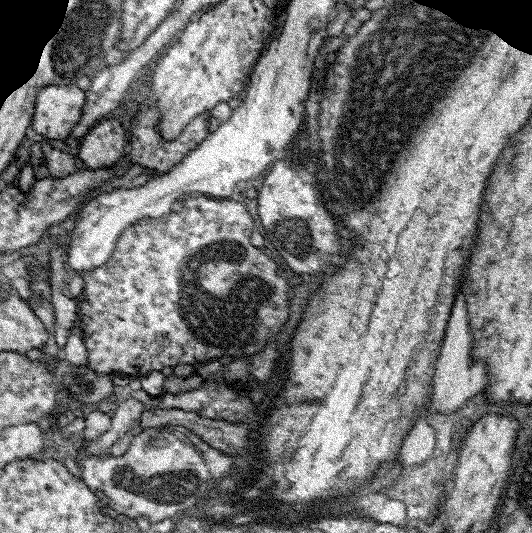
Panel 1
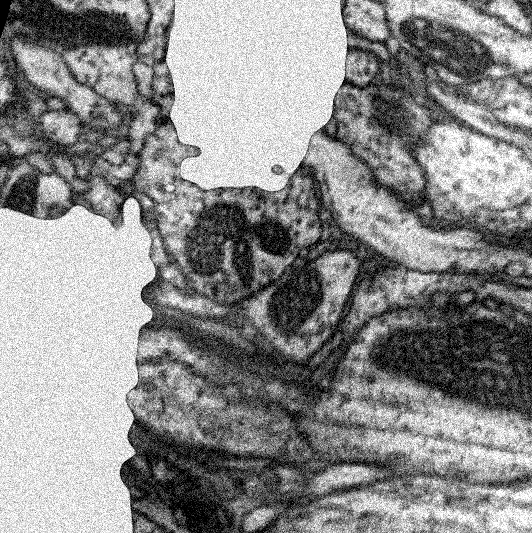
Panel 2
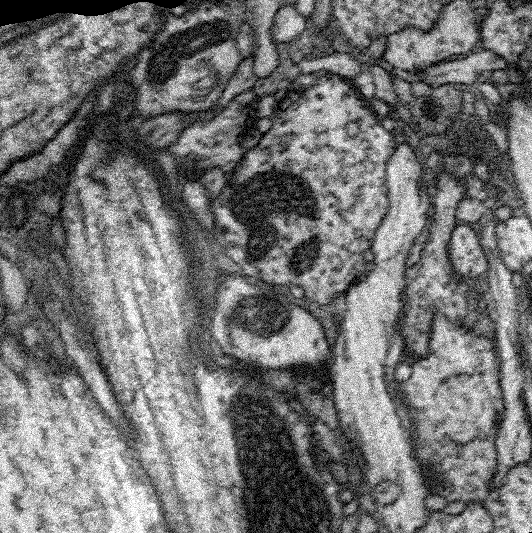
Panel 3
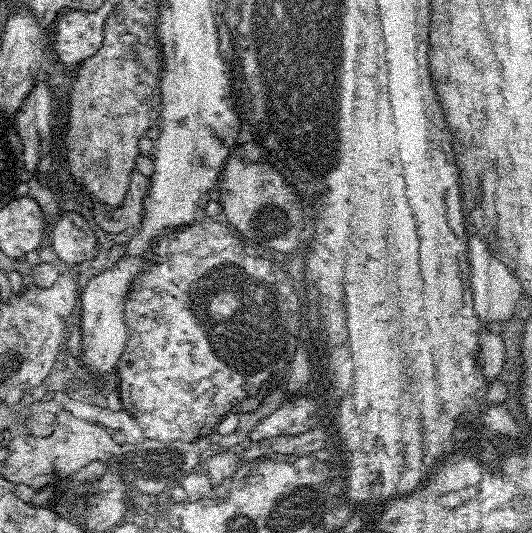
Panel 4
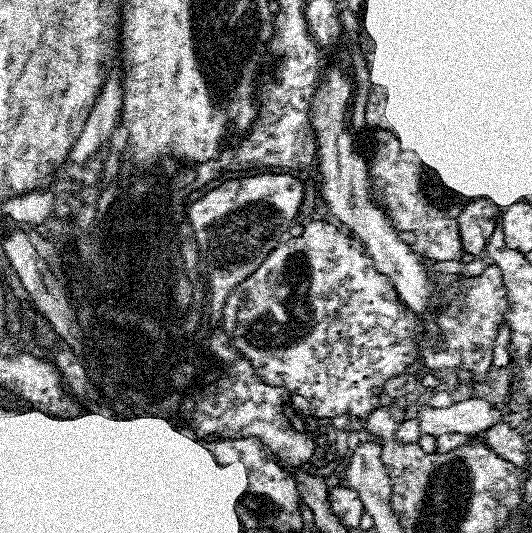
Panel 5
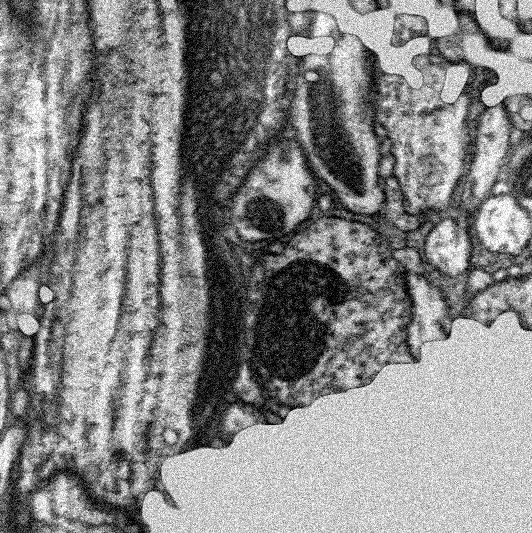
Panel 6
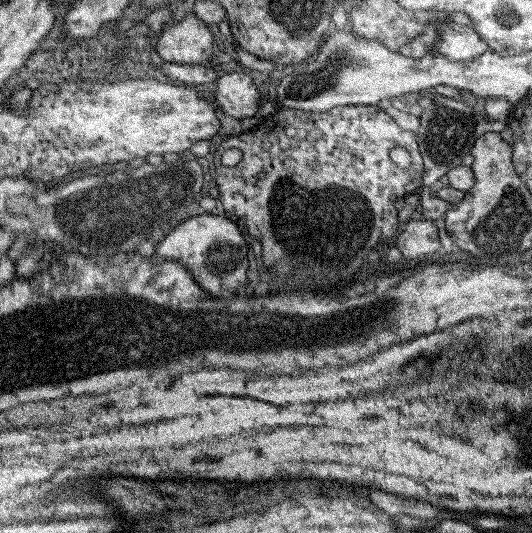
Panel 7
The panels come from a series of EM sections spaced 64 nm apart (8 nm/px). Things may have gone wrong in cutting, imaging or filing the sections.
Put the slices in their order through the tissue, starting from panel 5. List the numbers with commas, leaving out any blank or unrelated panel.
5, 2, 3, 1, 4, 6, 7

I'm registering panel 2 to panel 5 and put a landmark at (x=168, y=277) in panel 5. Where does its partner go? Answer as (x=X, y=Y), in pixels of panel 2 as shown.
(x=233, y=371)

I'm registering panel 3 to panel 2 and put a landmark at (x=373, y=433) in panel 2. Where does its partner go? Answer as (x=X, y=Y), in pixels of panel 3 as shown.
(x=176, y=436)

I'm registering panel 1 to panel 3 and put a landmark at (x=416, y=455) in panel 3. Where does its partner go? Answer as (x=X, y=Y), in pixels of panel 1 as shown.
(x=277, y=32)

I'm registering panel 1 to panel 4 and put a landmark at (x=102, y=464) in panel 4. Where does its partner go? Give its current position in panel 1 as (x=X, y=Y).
(x=32, y=359)

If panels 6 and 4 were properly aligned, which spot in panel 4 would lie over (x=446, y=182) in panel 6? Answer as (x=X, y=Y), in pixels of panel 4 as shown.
(x=80, y=181)

